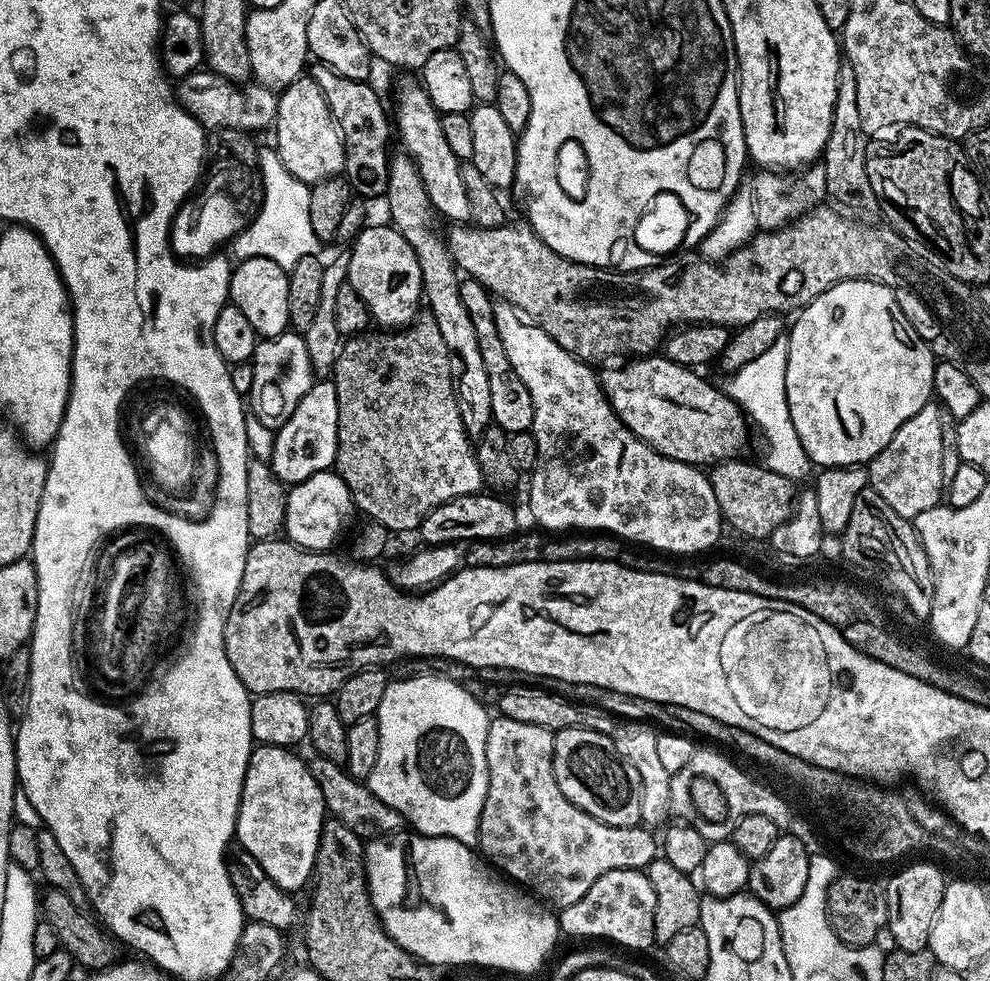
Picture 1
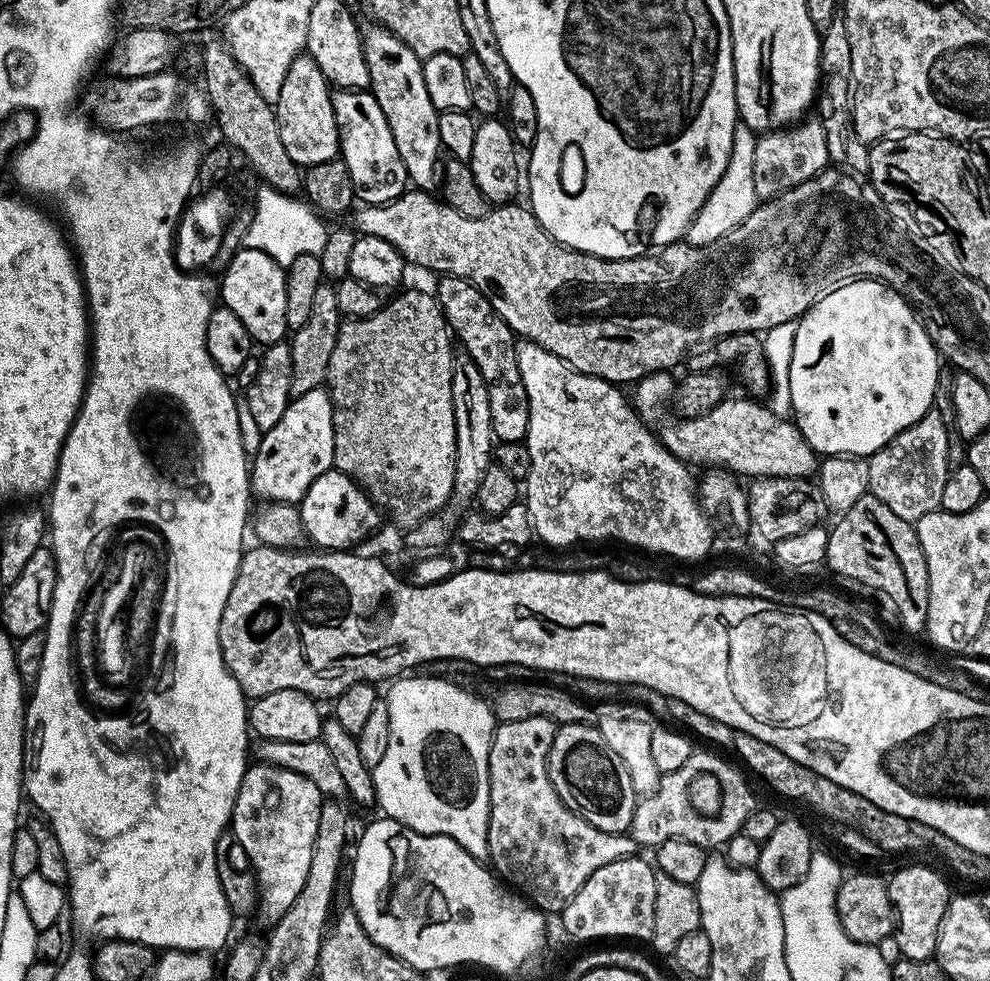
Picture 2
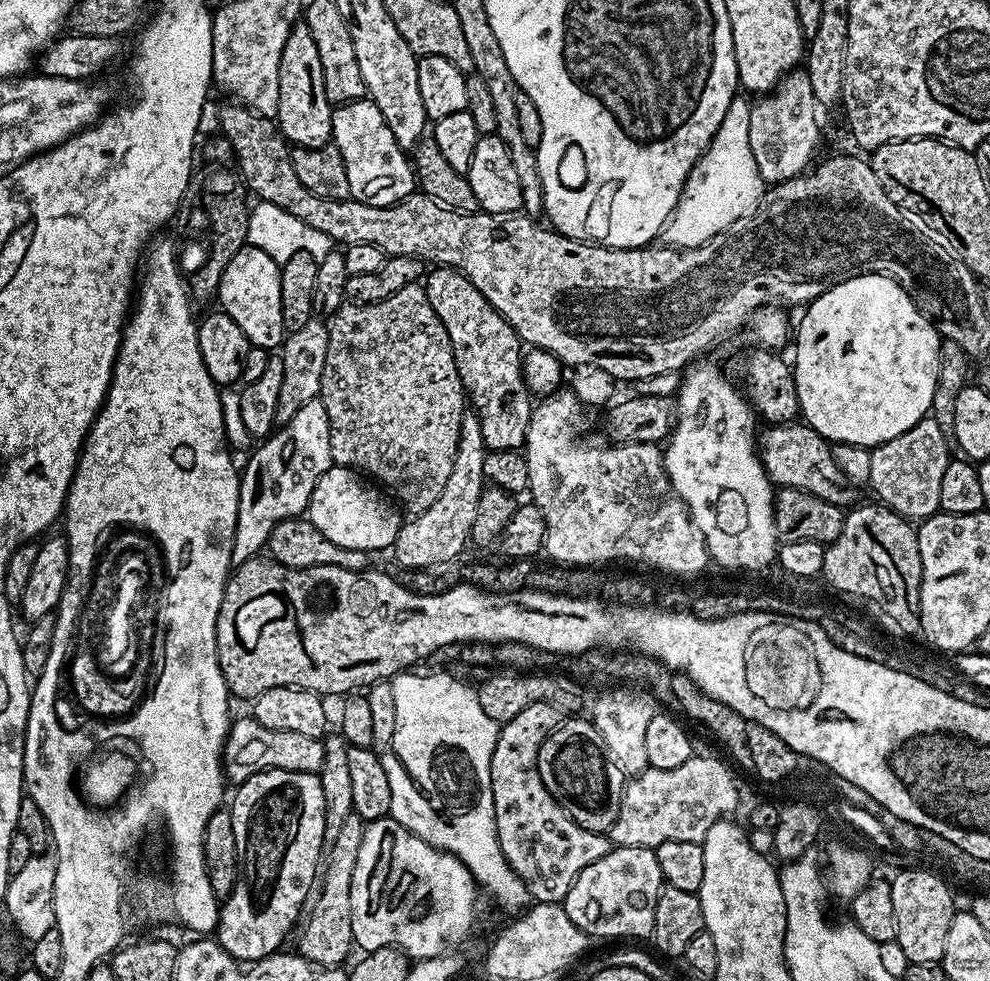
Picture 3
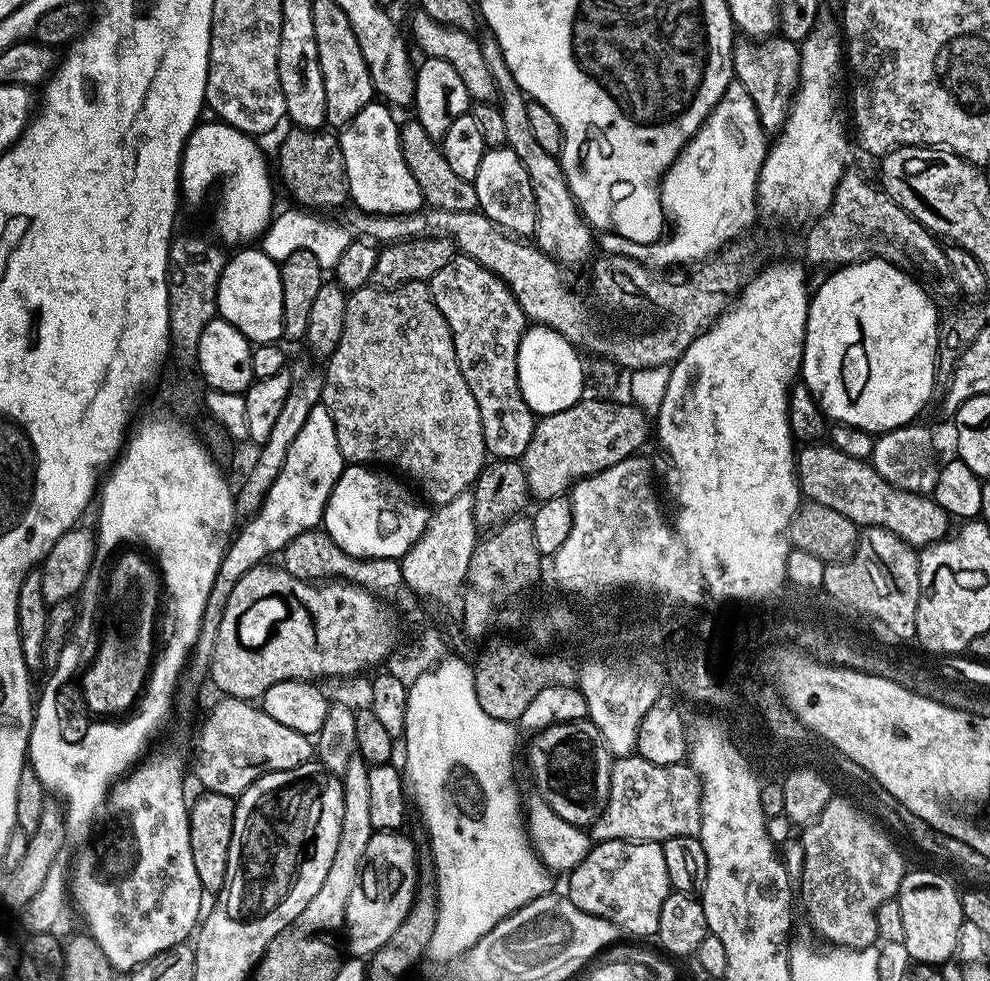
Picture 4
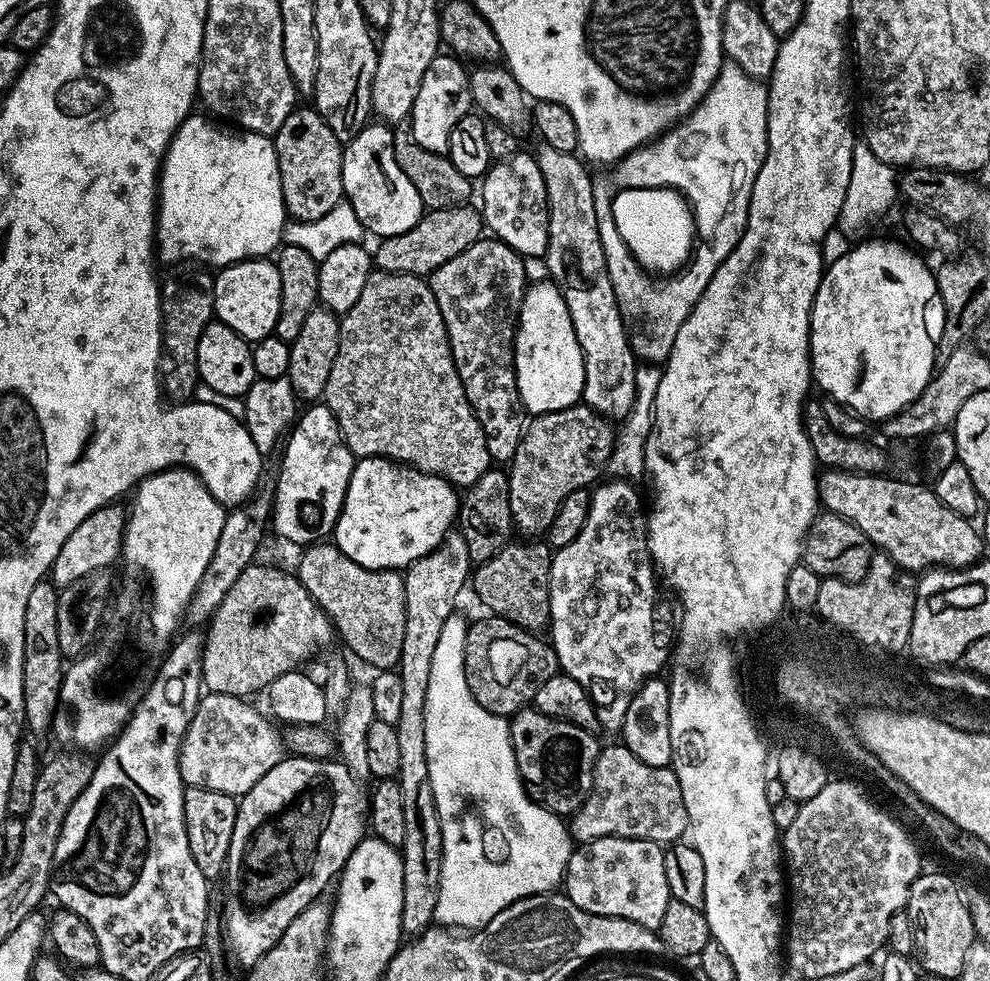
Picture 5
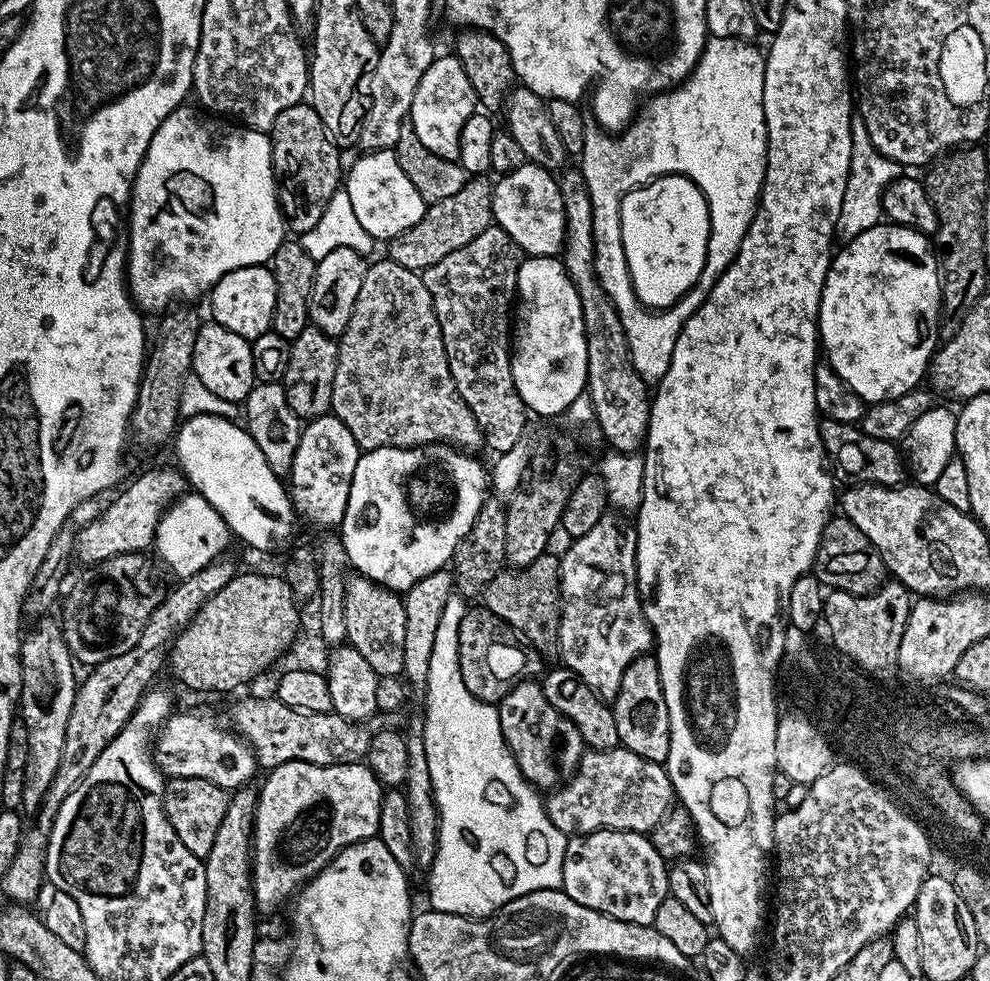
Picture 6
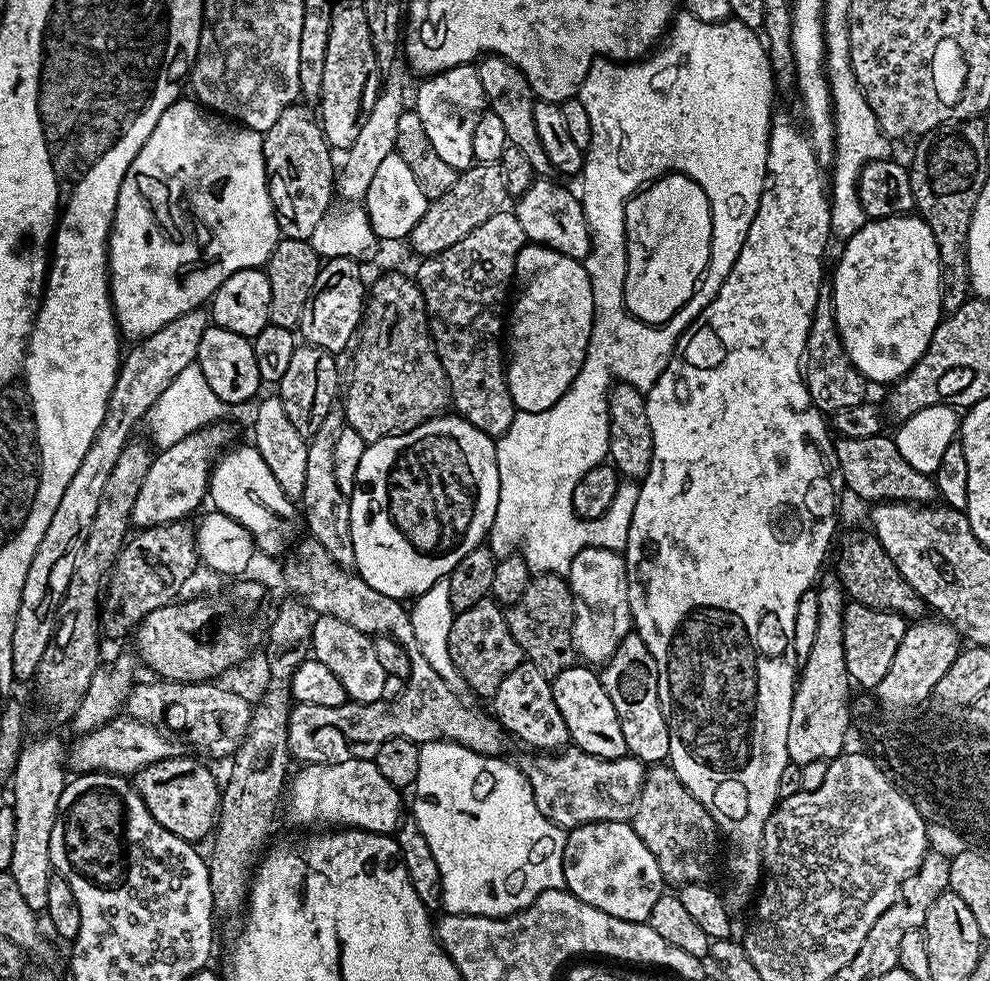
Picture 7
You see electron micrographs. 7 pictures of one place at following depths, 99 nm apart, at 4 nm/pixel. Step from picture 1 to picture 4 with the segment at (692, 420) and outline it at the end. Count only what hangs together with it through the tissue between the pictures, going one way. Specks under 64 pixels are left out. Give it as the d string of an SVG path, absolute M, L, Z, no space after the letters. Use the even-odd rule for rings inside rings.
M808 442L796 454L796 479L800 482L800 491L809 501L830 506L830 510L838 510L838 514L846 514L857 526L879 526L889 528L898 538L902 538L917 550L923 550L929 544L937 544L949 535L950 517L936 504L931 495L920 495L918 492L907 492L884 481L868 460L850 458L850 454L842 454L842 450L833 448L828 442Z

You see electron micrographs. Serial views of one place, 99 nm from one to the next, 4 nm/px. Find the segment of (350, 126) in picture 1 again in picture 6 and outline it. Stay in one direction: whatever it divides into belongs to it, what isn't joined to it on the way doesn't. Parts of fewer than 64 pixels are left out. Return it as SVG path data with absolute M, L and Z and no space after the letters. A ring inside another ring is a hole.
M381 150L379 152L365 151L364 156L360 156L352 164L352 169L347 169L346 179L343 181L342 188L350 194L350 206L354 206L354 214L358 217L358 223L370 234L373 241L390 242L398 234L410 230L424 217L425 203L422 194L414 190L414 182L406 178L406 173L402 171L402 166L398 166L398 158L395 151Z

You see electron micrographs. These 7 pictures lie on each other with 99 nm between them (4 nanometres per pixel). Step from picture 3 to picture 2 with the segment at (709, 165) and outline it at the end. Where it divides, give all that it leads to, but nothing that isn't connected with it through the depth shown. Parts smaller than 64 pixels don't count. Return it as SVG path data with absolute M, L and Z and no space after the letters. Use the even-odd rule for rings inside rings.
M737 123L730 162L716 188L706 198L702 210L696 212L692 224L688 227L686 236L691 243L712 244L730 230L734 230L734 226L743 224L744 219L756 209L758 197L754 190L754 146L757 139L757 133L750 131L745 124Z

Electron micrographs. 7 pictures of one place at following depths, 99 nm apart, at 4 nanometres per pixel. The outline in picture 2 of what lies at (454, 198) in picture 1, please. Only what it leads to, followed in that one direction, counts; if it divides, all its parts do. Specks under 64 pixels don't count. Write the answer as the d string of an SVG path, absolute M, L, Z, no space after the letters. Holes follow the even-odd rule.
M375 22L365 23L360 29L360 37L364 43L366 66L370 66L372 97L378 106L382 106L382 114L386 114L390 134L394 134L394 146L398 146L398 154L409 181L417 189L431 189L431 184L438 180L438 161L442 149L438 138L438 113L434 102L430 102L430 94L426 94L421 57L416 56L414 50L406 46L406 42Z

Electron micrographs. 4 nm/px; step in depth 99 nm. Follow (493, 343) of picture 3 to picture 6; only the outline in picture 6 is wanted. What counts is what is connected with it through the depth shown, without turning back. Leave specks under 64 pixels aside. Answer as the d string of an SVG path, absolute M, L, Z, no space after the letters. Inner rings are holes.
M493 226L482 230L474 242L466 242L462 250L446 254L442 262L434 262L434 266L422 273L438 314L454 386L462 402L470 406L474 422L478 422L484 435L483 447L489 448L492 454L508 452L521 444L525 439L524 427L530 419L514 386L510 359L510 317L517 299L516 279L521 259L521 250L510 234Z

